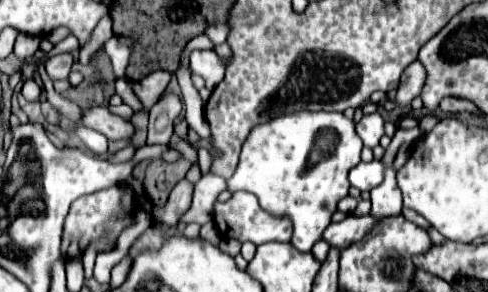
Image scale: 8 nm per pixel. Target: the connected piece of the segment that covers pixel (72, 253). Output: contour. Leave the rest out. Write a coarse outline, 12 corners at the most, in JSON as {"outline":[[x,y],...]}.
{"outline":[[121,187],[73,201],[65,221],[65,259],[83,257],[105,231],[117,239]]}

